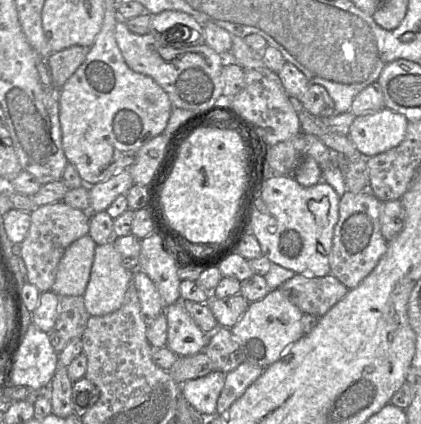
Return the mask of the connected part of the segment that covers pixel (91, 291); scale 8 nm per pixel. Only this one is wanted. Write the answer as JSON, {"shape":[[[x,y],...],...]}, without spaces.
{"shape":[[[113,239],[104,245],[96,245],[89,282],[83,294],[84,305],[89,315],[103,316],[120,309],[132,278],[133,272],[123,266]]]}

